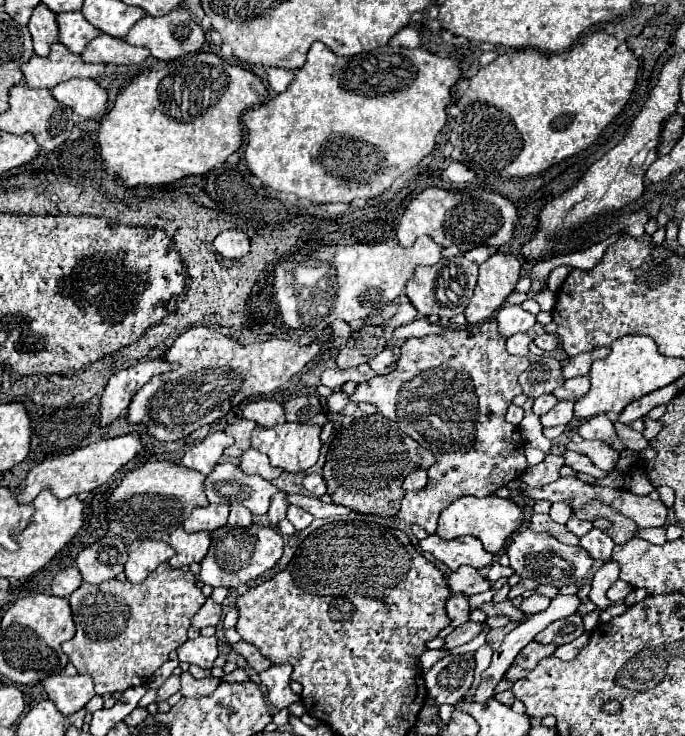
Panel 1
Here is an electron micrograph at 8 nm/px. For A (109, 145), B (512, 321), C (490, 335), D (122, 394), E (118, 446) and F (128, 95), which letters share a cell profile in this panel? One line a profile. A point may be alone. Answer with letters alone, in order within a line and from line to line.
A F
B
C
D
E

